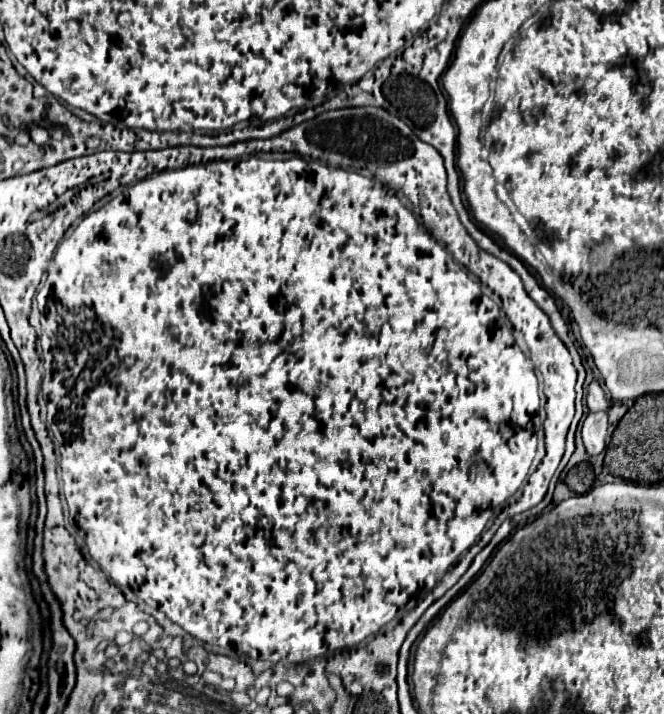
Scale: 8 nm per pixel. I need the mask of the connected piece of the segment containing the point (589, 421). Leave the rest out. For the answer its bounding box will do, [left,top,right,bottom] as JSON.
[581,412,607,456]

